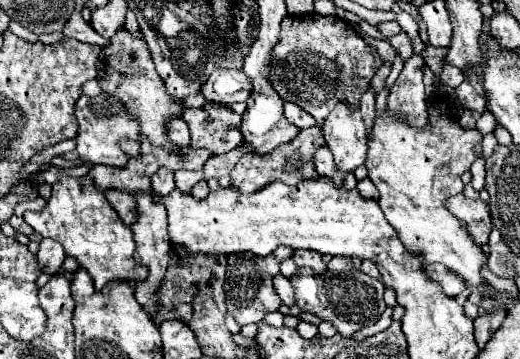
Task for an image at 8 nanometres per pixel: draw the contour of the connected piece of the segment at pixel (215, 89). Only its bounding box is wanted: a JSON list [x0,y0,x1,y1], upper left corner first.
[202,68,252,104]

